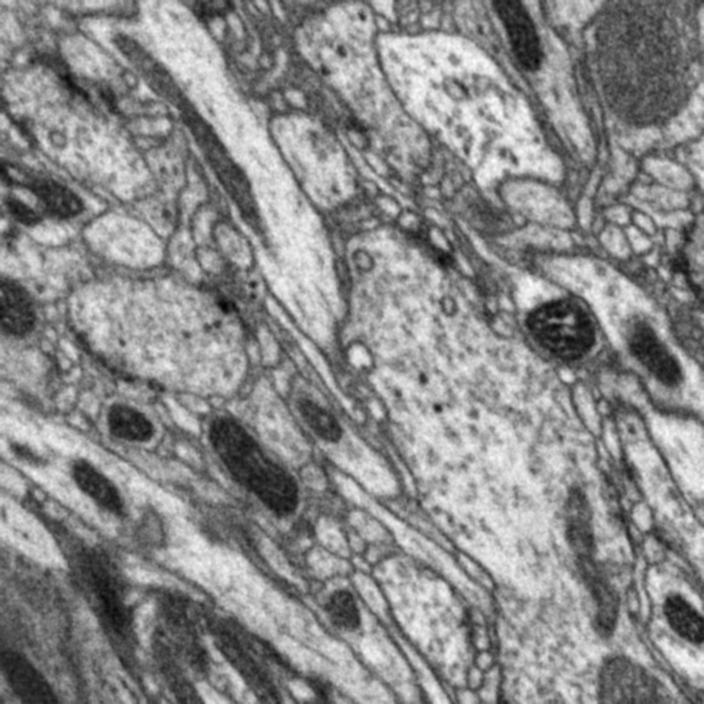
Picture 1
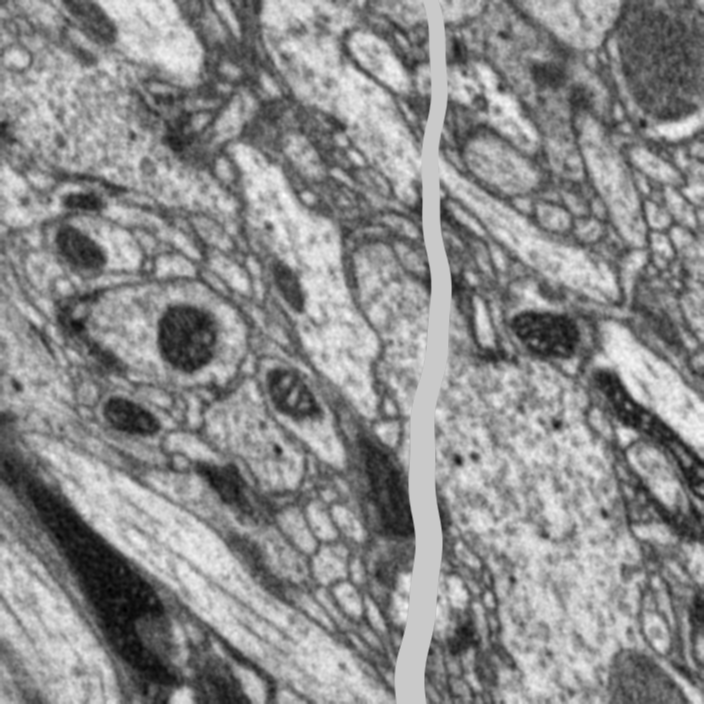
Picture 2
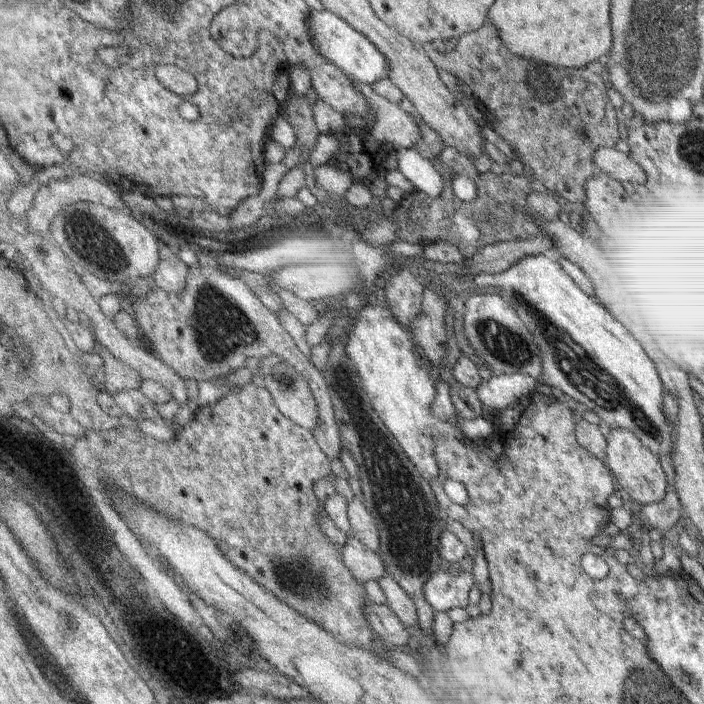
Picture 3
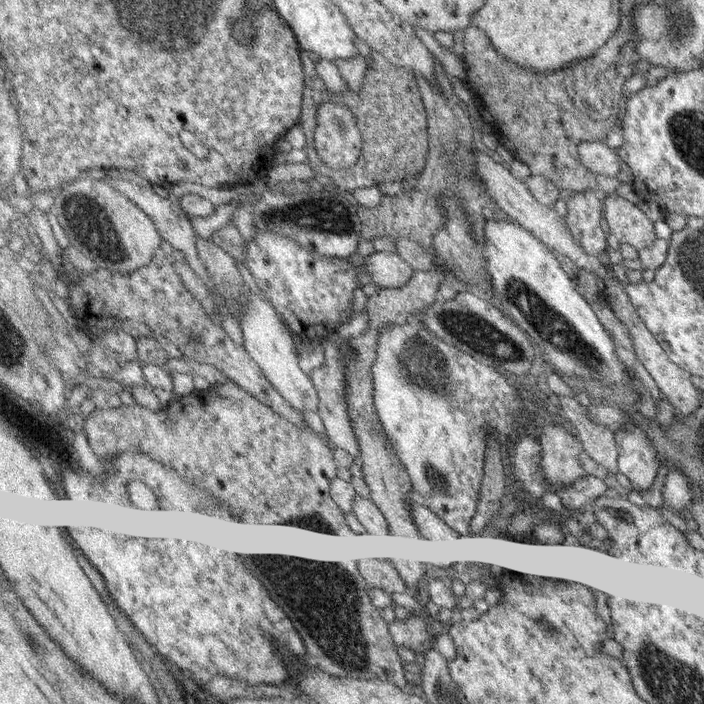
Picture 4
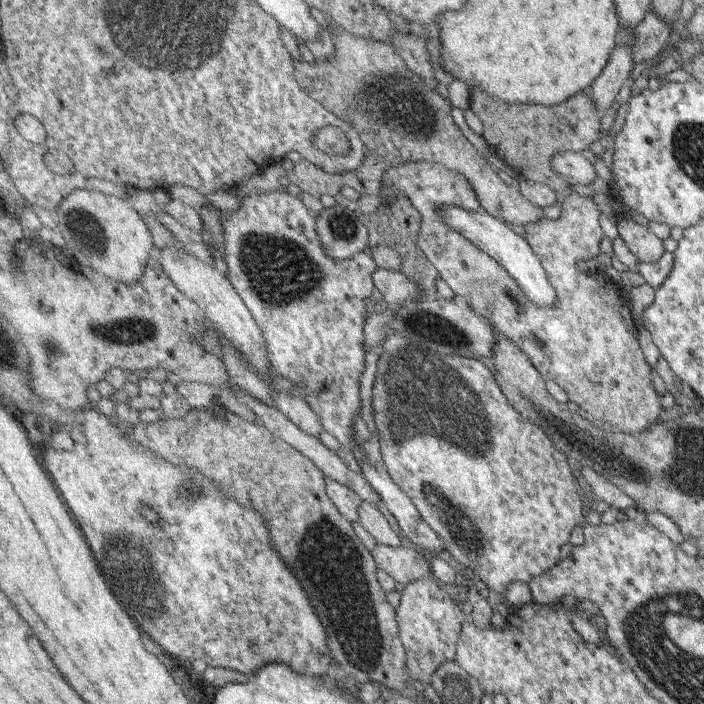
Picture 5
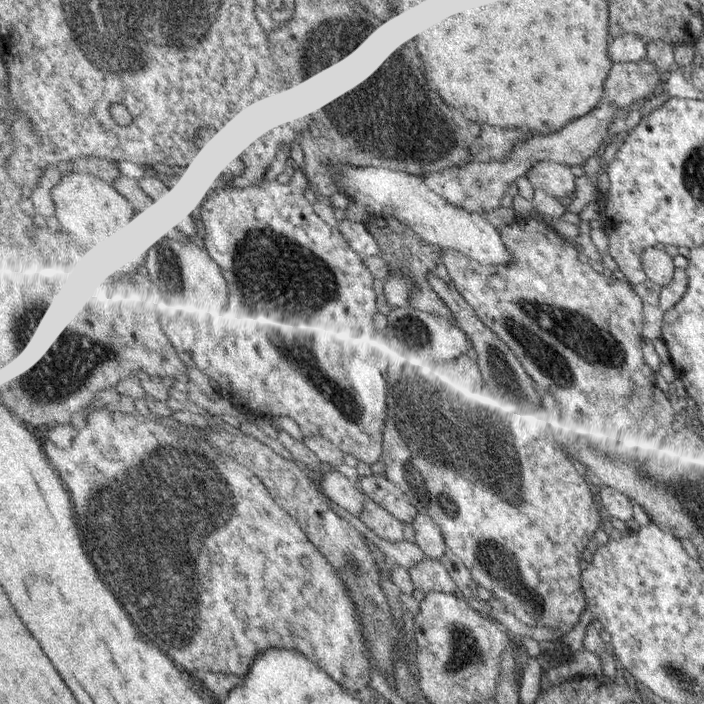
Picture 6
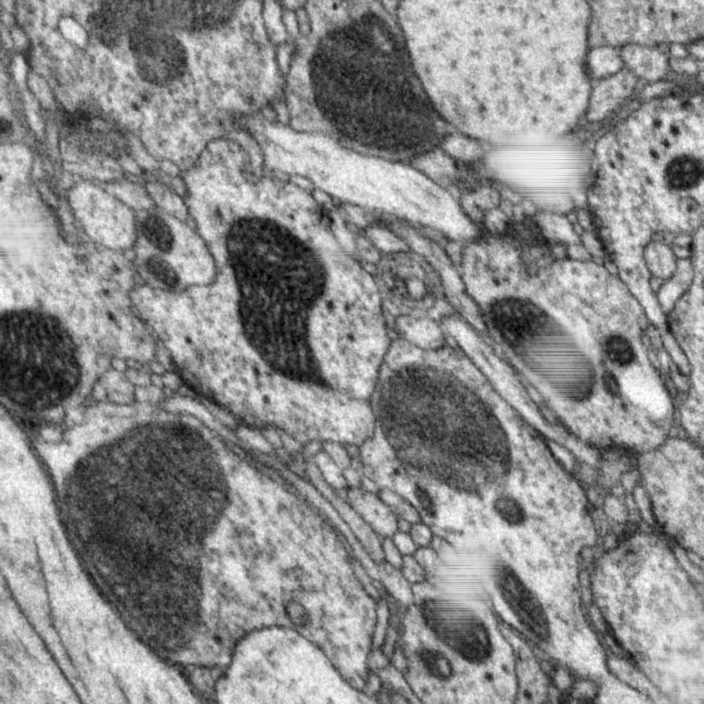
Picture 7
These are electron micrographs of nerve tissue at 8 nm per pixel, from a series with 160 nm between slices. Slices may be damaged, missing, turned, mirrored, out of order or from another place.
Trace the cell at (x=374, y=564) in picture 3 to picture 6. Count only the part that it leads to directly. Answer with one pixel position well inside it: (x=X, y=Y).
(x=432, y=576)

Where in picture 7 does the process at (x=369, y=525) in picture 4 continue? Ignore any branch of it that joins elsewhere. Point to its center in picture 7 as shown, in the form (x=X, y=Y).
(x=372, y=509)

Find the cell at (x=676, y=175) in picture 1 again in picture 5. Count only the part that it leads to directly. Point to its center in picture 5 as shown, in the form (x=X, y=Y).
(x=575, y=168)

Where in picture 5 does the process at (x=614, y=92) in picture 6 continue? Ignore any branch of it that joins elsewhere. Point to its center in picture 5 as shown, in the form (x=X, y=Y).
(x=649, y=38)

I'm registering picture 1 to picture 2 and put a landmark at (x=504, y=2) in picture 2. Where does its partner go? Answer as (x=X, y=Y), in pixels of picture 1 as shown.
(x=495, y=2)

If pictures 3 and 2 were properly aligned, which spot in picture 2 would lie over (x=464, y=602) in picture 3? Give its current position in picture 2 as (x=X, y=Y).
(x=474, y=602)

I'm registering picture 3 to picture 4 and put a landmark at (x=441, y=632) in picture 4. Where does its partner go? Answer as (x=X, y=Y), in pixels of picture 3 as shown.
(x=443, y=622)

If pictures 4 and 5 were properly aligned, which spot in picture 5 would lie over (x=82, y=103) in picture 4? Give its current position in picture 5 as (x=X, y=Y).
(x=80, y=114)

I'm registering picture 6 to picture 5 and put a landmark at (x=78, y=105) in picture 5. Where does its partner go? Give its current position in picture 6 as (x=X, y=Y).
(x=65, y=94)

